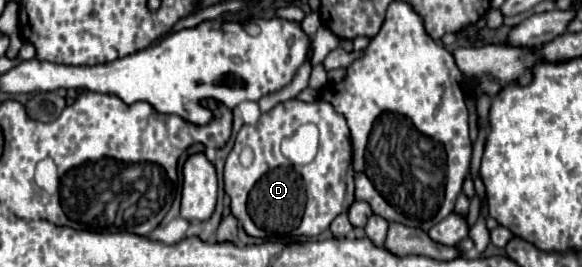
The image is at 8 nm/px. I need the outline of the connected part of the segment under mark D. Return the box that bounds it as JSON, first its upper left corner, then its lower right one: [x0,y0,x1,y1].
[225,98,355,238]

